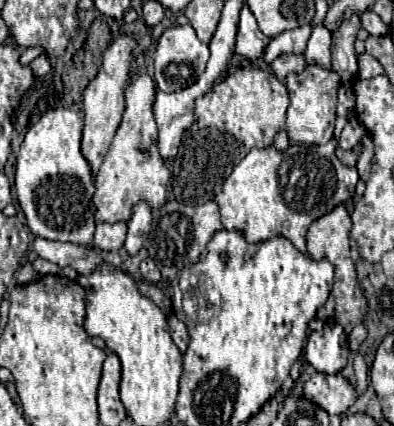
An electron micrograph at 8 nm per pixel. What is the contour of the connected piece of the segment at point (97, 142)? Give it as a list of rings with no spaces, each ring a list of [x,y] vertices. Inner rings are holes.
[[[120,35],[116,37],[110,47],[104,53],[102,59],[102,67],[98,71],[98,75],[94,77],[94,81],[90,81],[90,85],[84,89],[84,129],[82,129],[82,155],[84,159],[90,163],[92,167],[92,175],[98,173],[98,167],[116,135],[116,129],[122,121],[122,113],[124,113],[124,89],[130,81],[128,71],[130,71],[130,61],[132,61],[132,49],[134,49],[136,41],[128,35]]]

